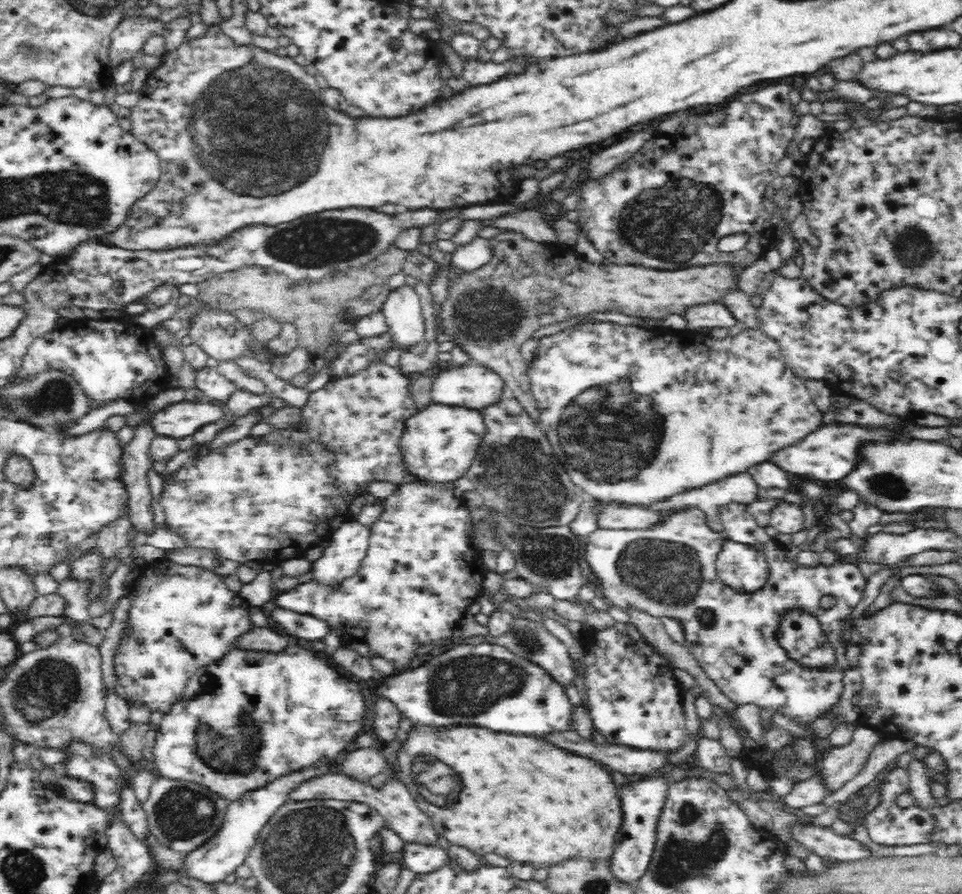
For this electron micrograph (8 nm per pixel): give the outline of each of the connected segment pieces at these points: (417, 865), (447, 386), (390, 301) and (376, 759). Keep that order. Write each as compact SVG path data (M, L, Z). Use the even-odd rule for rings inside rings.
M403 841L400 865L415 873L432 872L441 867L448 858L438 843Z
M466 363L446 371L434 372L431 384L430 396L432 403L445 404L448 406L464 406L464 408L479 411L487 405L494 404L504 392L503 380L489 368L477 363Z
M402 284L391 290L380 312L386 319L393 343L408 349L425 341L420 296L412 286Z
M366 748L346 754L338 763L339 772L360 783L370 783L384 768L384 757L379 751L379 748Z

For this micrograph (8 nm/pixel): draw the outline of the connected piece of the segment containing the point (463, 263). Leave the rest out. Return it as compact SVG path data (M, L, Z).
M475 237L469 244L458 246L452 251L450 264L455 271L472 271L490 260L491 248L483 237Z

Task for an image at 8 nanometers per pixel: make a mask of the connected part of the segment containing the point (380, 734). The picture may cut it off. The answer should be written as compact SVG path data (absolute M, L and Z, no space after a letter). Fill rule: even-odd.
M378 696L374 708L374 733L382 745L393 744L392 740L396 740L394 734L398 730L398 723L402 717L398 705L386 697Z

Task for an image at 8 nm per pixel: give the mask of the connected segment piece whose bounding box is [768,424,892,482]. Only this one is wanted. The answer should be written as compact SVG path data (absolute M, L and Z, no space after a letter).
M854 424L846 426L820 426L818 430L806 434L800 442L790 444L786 448L776 450L768 460L776 464L780 470L792 474L794 478L810 478L810 480L840 480L856 464L856 448L866 440L892 440L890 434L878 430L864 430Z

